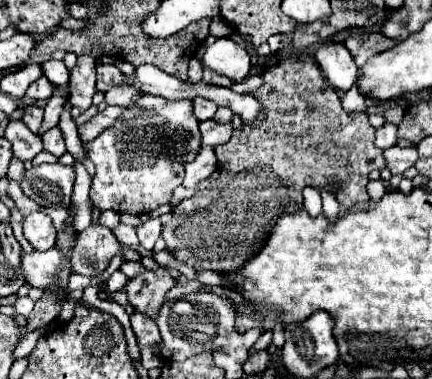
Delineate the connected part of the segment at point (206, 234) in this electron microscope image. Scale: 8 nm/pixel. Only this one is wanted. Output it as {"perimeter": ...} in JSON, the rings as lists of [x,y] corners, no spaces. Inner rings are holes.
{"perimeter":[[[290,56],[266,70],[262,78],[264,86],[252,94],[264,104],[266,118],[254,126],[244,126],[242,130],[234,132],[226,144],[214,148],[220,172],[216,186],[212,190],[198,190],[196,196],[182,200],[174,208],[172,220],[162,228],[166,250],[170,250],[176,260],[198,272],[214,270],[220,274],[234,274],[246,266],[246,262],[250,262],[264,248],[280,216],[304,208],[302,190],[306,186],[334,192],[342,206],[352,208],[354,204],[368,202],[368,174],[386,166],[382,150],[374,146],[376,130],[370,126],[368,116],[364,112],[344,112],[338,92],[326,82],[312,56]]]}

